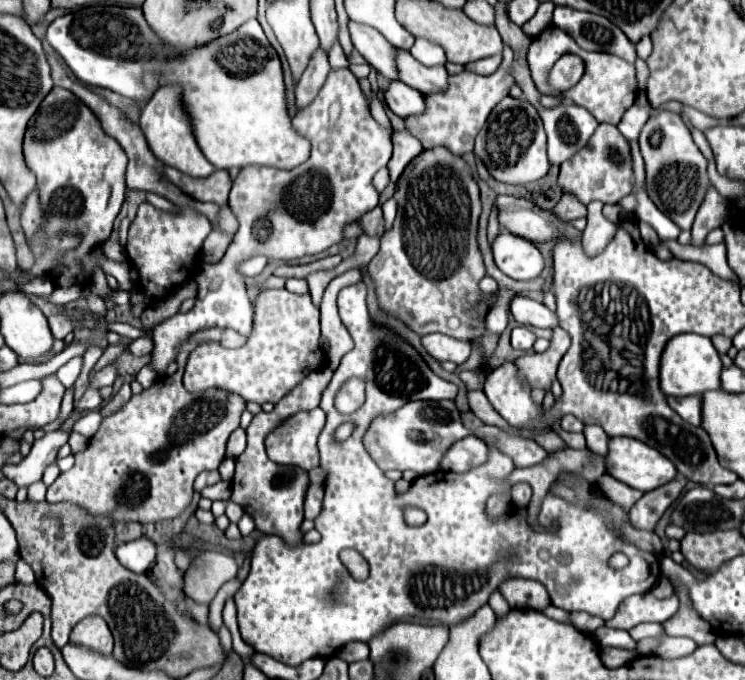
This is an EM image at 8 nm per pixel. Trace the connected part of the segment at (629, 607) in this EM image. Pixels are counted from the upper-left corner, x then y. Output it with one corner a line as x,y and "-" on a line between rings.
636,594
629,596
623,602
623,606
619,606
619,612
609,622
605,622
605,626
631,630
641,622
665,622
677,612
677,608
679,608
677,594
667,600
657,600
653,596

